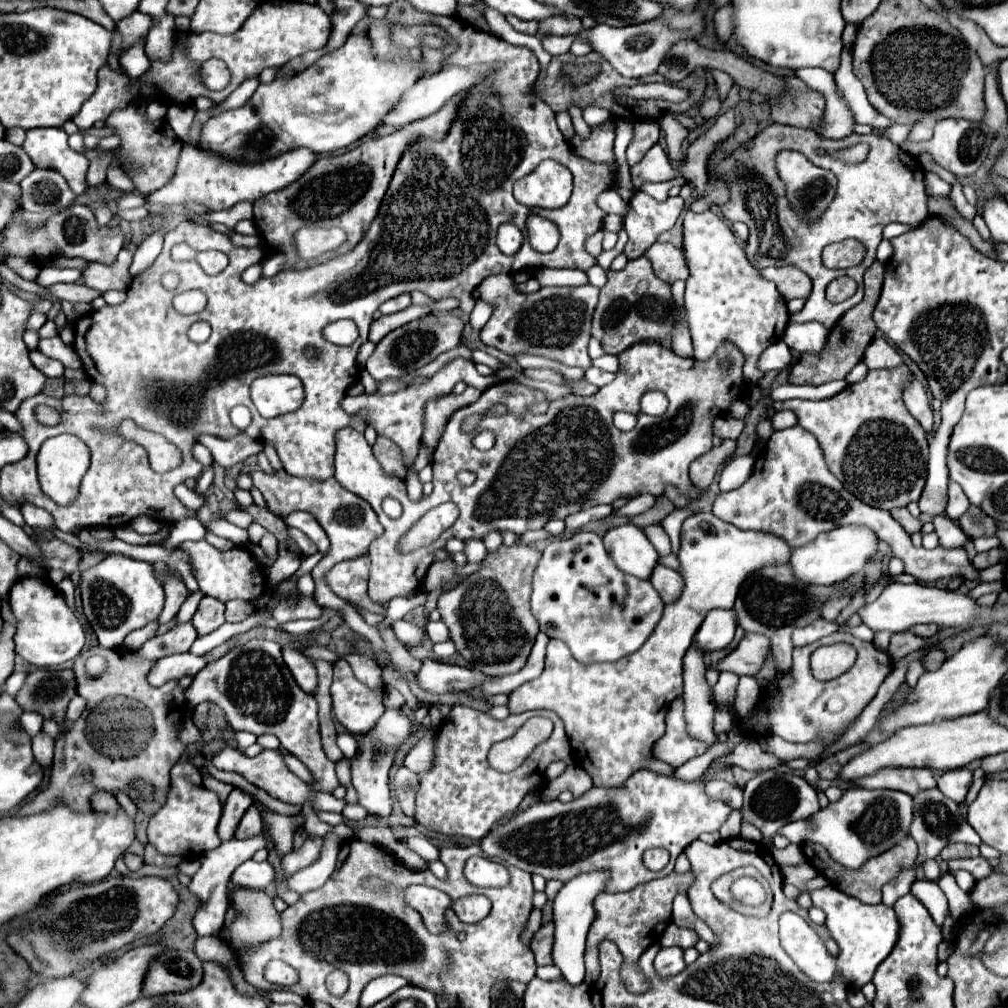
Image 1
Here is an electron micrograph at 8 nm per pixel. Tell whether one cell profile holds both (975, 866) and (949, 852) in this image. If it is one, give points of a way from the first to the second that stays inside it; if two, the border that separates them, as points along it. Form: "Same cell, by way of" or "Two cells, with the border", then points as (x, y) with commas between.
Two cells, with the border (949, 861), (968, 857), (978, 857), (978, 855), (980, 855)

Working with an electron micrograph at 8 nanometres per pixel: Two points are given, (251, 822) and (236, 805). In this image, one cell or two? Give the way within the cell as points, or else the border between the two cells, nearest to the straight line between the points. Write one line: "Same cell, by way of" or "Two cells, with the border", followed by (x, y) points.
Two cells, with the border (234, 837), (235, 830), (241, 818), (243, 818), (243, 814), (254, 803)

